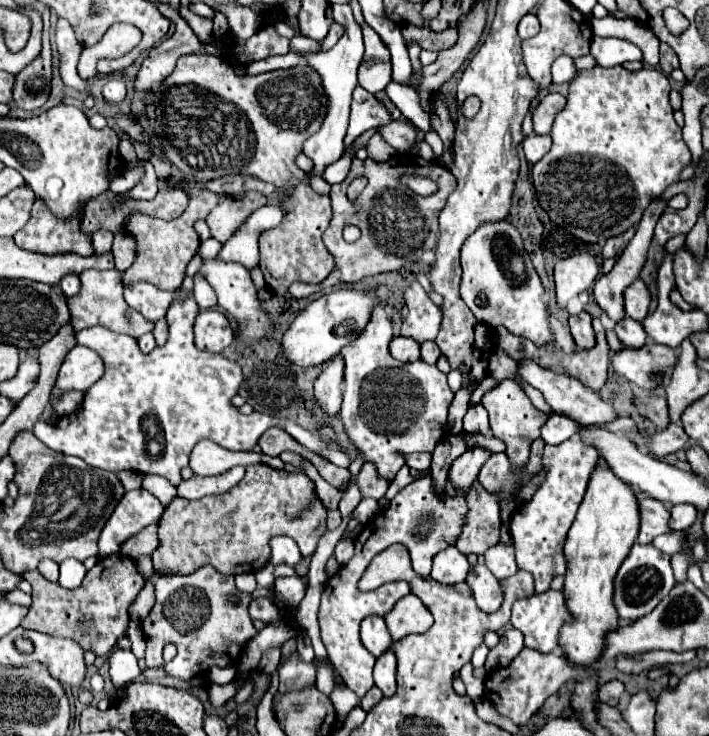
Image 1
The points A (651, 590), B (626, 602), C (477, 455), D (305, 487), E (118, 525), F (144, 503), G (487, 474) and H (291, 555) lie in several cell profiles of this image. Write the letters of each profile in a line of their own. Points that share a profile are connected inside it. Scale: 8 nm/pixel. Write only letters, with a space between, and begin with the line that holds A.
A B
C
D
E F
G
H

